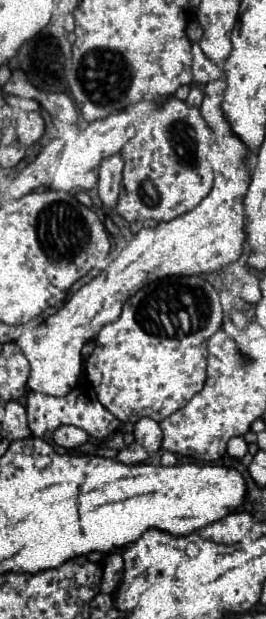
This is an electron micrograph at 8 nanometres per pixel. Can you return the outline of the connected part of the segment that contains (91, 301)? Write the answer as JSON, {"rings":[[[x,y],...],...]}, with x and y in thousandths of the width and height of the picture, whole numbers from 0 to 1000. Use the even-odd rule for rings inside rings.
{"rings":[[[842,128],[789,131],[767,141],[767,163],[752,173],[759,189],[805,215],[805,231],[835,254],[835,276],[812,279],[789,315],[752,325],[722,341],[602,360],[586,370],[534,370],[481,399],[338,457],[323,457],[278,480],[203,509],[188,509],[135,532],[90,532],[60,551],[113,583],[105,625],[128,635],[233,641],[289,624],[301,606],[316,604],[316,583],[301,567],[316,551],[361,544],[376,528],[451,512],[459,489],[496,480],[549,457],[639,447],[639,444],[759,444],[805,441],[917,409],[925,396],[925,347],[917,318],[940,299],[940,273],[925,267],[940,241],[902,221],[880,218],[857,192],[835,183],[835,157],[857,134]]]}

